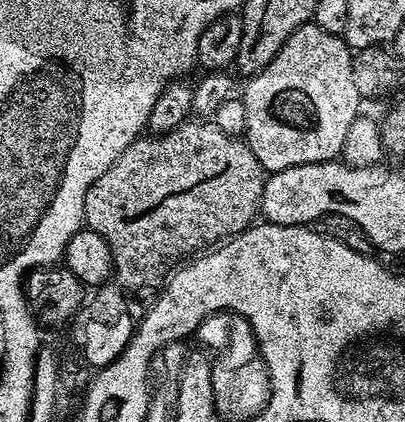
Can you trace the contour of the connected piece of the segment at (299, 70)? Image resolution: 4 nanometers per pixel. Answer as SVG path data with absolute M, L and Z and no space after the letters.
M310 22L289 35L279 54L271 58L262 72L248 77L246 84L249 85L243 93L247 110L243 136L262 168L274 173L296 164L321 164L340 157L347 129L359 115L357 103L363 100L355 90L353 58L354 53L341 36L333 36L318 24Z

